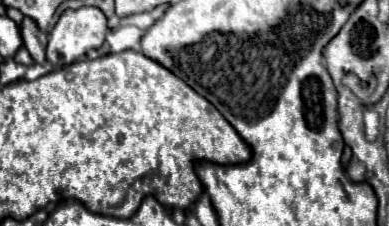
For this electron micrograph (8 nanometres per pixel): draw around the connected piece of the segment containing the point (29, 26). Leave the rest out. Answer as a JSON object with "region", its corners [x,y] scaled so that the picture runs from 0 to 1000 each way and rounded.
{"region":[[[62,75],[54,102],[54,155],[67,159],[67,212],[75,217],[90,279],[116,279],[116,208],[121,208],[121,146],[100,137],[80,75]]]}

